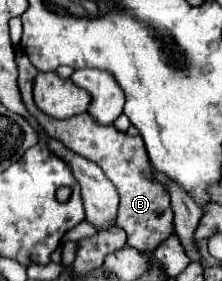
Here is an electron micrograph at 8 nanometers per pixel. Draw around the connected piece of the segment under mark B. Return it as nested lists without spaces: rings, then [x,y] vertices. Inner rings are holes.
[[[16,53],[16,65],[18,65],[18,89],[22,95],[22,101],[28,109],[28,113],[38,121],[46,137],[58,139],[68,147],[70,151],[94,161],[106,177],[116,185],[120,193],[120,209],[118,209],[118,227],[122,227],[128,235],[128,245],[138,249],[144,255],[150,255],[162,241],[166,241],[174,233],[174,213],[170,207],[170,195],[166,191],[166,185],[158,183],[152,175],[152,167],[146,155],[146,147],[142,143],[142,137],[132,137],[128,133],[118,131],[114,125],[100,125],[90,115],[74,115],[70,119],[54,119],[44,115],[32,101],[32,81],[38,75],[36,67],[26,59],[24,53]]]

